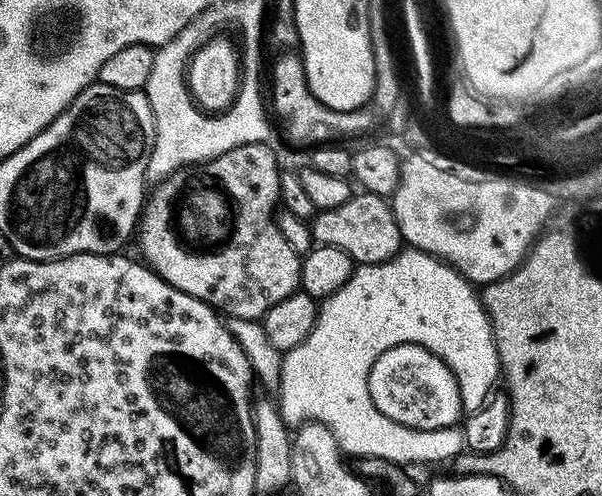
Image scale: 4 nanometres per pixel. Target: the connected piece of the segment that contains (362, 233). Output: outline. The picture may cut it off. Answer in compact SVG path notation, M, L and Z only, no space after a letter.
M364 190L350 195L347 202L334 208L322 208L311 221L313 238L317 244L336 246L346 252L358 265L382 264L402 251L403 241L399 222L395 222L393 205L386 197Z

